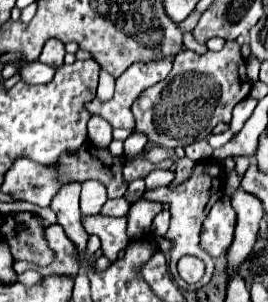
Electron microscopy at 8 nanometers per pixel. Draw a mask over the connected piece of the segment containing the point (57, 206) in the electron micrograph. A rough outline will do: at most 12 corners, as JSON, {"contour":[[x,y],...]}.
{"contour":[[80,183],[62,185],[50,209],[86,255],[88,233],[80,223]]}

